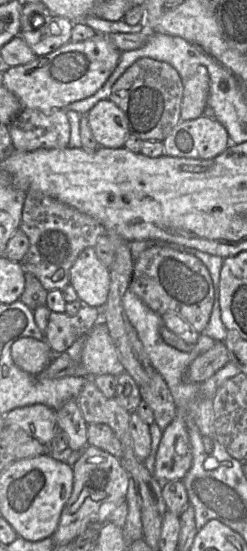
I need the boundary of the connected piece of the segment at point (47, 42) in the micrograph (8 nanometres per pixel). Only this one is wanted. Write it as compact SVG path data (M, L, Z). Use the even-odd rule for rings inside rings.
M61 16L52 17L49 23L45 23L39 30L22 31L20 36L32 49L36 56L49 54L71 41L74 23ZM52 23L56 23L61 29L59 35L53 35L50 31Z

